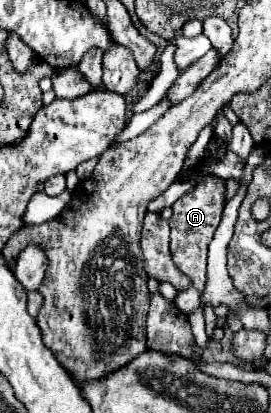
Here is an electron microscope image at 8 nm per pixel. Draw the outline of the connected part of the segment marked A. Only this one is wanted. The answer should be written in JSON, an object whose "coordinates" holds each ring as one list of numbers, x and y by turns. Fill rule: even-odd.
{"coordinates":[[202,176,200,184,192,192,188,192,180,200,176,200,172,206,172,218,170,218,172,260,174,260,176,268,192,280,192,286,198,288,198,292,202,292,202,286,206,280,208,242,212,240,212,236,218,228,218,222,222,218,222,210,224,210,224,202,226,202,224,188,226,188,224,180,214,178,214,176]]}

